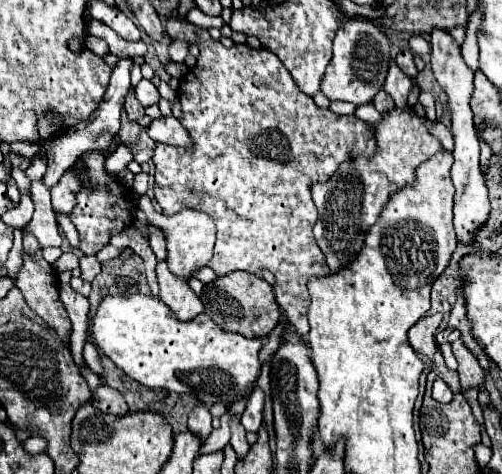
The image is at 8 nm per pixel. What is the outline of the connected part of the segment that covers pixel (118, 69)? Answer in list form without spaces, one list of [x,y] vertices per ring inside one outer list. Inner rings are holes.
[[[123,57],[119,59],[119,63],[113,67],[113,75],[111,75],[111,83],[99,103],[99,107],[95,109],[95,113],[91,115],[91,119],[87,123],[81,123],[79,127],[75,127],[73,131],[65,133],[63,137],[51,139],[41,143],[41,149],[47,153],[47,173],[43,175],[43,183],[47,189],[55,187],[55,183],[61,179],[61,175],[81,157],[81,153],[91,151],[91,149],[101,149],[101,151],[115,151],[115,135],[119,131],[119,117],[121,117],[121,109],[125,103],[125,97],[131,89],[131,67],[133,67],[133,57]]]

